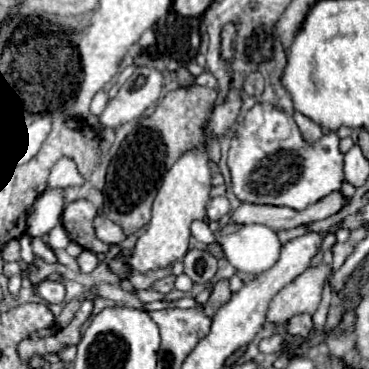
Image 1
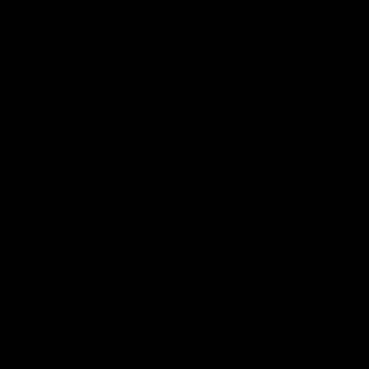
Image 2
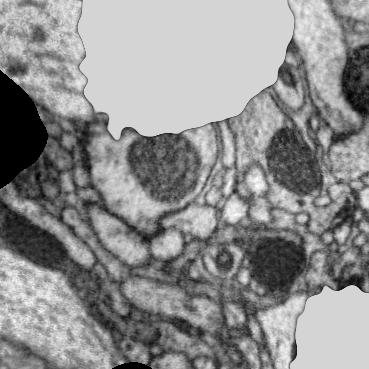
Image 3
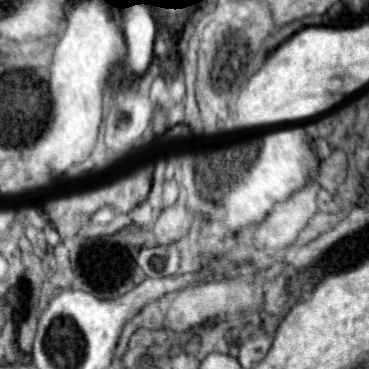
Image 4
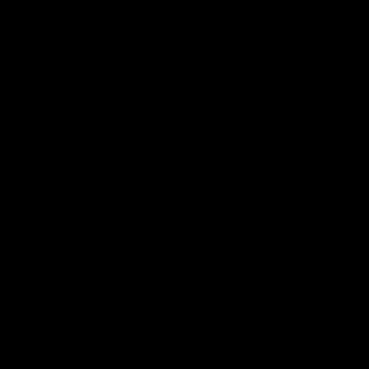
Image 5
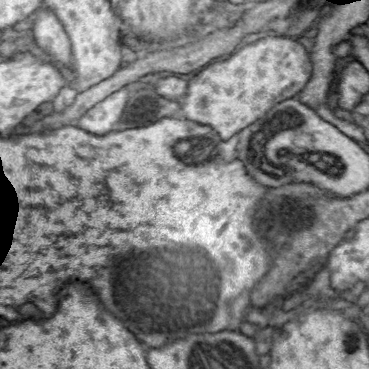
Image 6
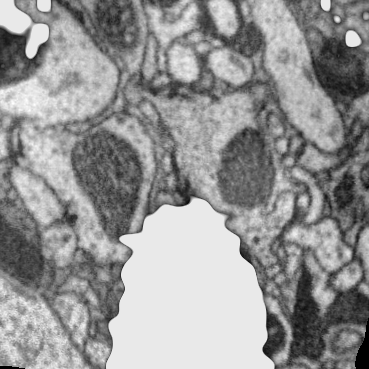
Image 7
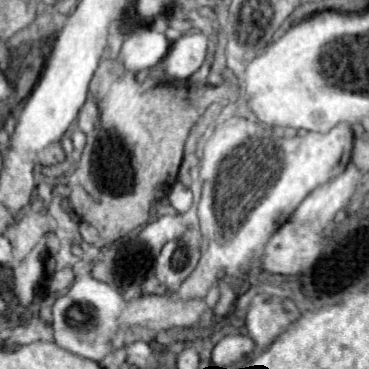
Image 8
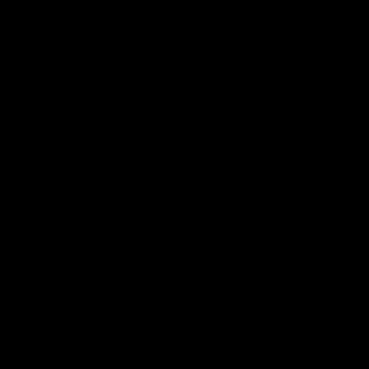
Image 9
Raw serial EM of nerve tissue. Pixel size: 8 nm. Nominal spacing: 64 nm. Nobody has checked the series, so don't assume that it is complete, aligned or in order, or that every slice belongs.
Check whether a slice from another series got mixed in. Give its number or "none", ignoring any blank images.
6

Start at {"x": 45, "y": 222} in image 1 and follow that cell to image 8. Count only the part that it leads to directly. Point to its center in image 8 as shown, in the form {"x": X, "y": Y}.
{"x": 24, "y": 236}

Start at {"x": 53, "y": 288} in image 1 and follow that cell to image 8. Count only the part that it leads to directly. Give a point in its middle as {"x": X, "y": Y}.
{"x": 1, "y": 250}

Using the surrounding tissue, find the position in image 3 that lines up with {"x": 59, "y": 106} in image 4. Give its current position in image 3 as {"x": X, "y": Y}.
{"x": 342, "y": 78}

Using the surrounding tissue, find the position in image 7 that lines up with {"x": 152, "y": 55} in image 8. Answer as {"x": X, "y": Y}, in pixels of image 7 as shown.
{"x": 219, "y": 68}

